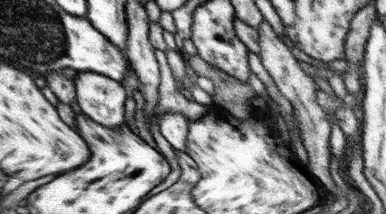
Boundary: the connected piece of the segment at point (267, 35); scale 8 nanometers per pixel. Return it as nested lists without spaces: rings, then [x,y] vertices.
[[[263,19],[262,22],[260,22],[257,33],[259,36],[258,57],[260,62],[277,86],[280,94],[290,102],[293,107],[293,114],[298,121],[299,138],[307,152],[308,164],[305,168],[316,178],[316,180],[324,185],[324,188],[328,190],[328,193],[334,194],[336,193],[337,188],[330,178],[330,173],[328,173],[328,164],[330,160],[328,135],[330,134],[330,126],[328,121],[326,121],[326,117],[324,117],[324,111],[316,103],[314,89],[317,88],[317,85],[312,78],[300,69],[298,61],[290,53],[290,49],[275,35],[275,32],[270,28],[270,25],[266,20]]]

